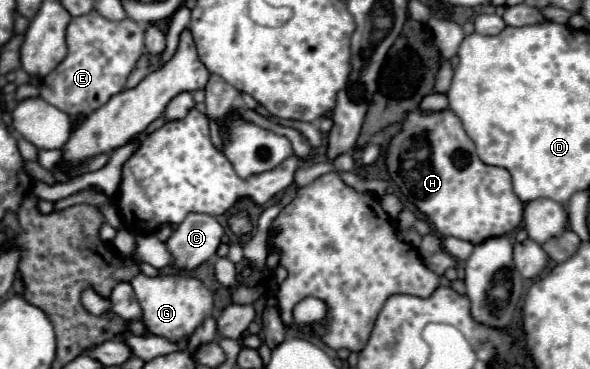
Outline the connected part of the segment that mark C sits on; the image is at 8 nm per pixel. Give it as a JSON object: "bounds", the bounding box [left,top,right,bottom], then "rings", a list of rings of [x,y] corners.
{"bounds":[166,213,224,271],"rings":[[[188,213],[188,217],[176,225],[172,235],[166,239],[172,265],[182,271],[200,267],[216,255],[222,235],[224,229],[212,215]]]}

